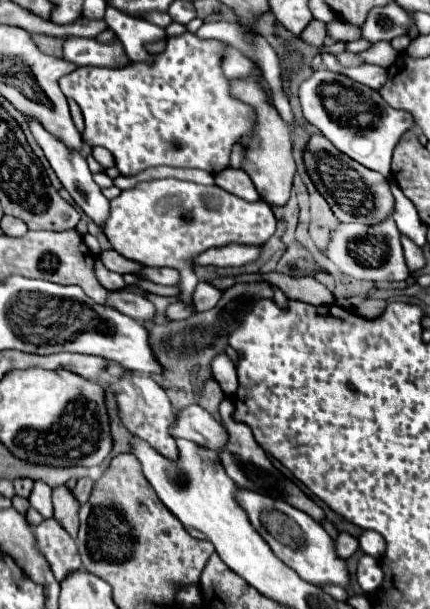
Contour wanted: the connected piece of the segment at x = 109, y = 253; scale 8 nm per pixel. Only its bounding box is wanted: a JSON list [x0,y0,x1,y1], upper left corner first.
[98,250,142,274]

